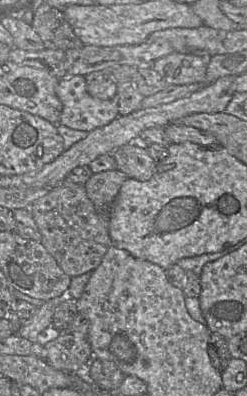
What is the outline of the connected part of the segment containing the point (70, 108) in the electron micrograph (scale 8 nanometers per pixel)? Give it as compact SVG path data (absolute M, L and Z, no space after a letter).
M83 75L59 79L56 95L62 103L59 124L68 128L88 133L119 117L117 98L102 100L91 96Z

